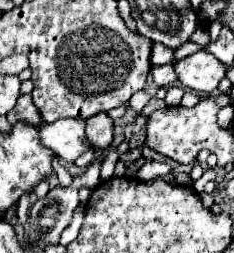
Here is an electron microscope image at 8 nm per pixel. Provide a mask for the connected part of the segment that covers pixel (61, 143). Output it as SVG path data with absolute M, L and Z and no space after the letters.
M63 118L53 124L41 126L41 144L53 150L55 156L73 162L89 146L85 146L85 120Z

